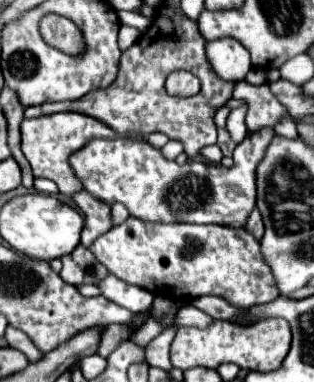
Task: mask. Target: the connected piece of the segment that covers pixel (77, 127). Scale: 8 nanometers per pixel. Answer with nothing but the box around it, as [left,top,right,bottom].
[22,113,118,195]

